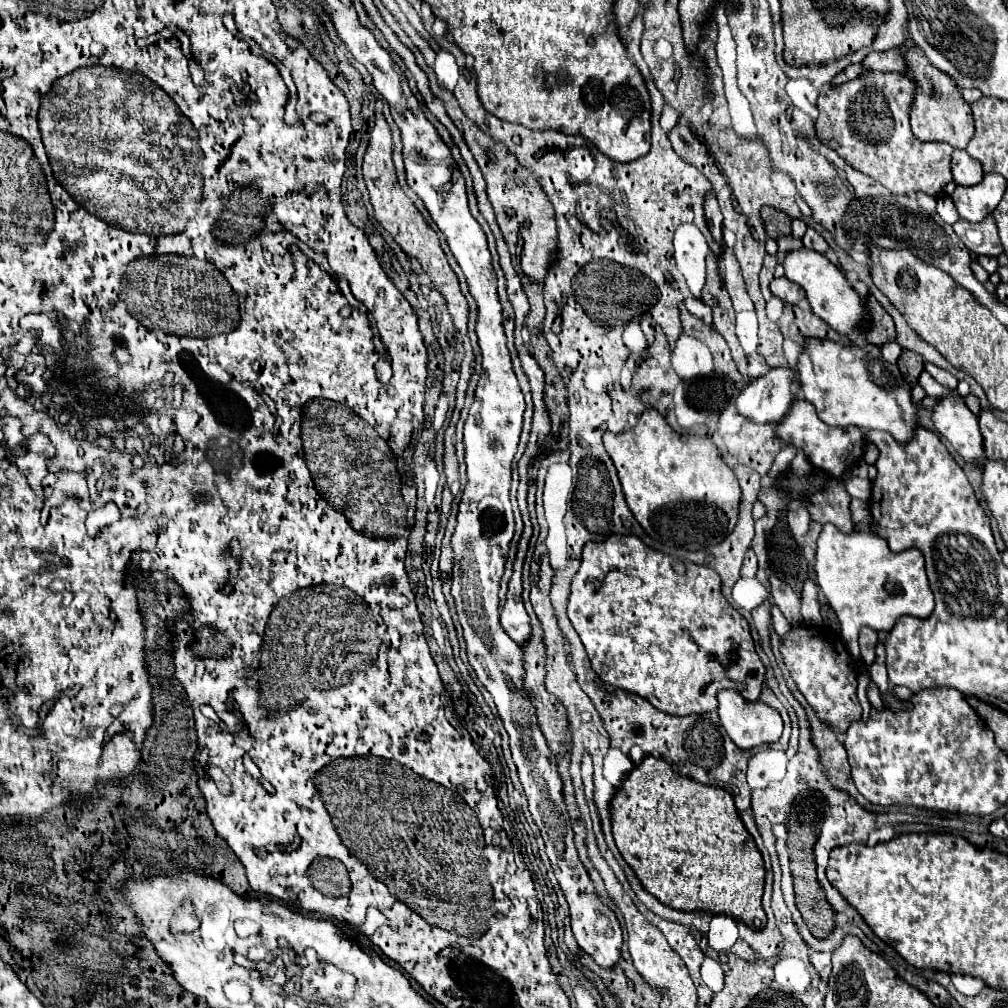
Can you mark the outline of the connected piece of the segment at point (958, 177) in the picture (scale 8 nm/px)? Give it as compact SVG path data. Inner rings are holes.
M954 150L952 154L952 174L958 186L972 186L982 178L982 164L974 160L966 150Z

